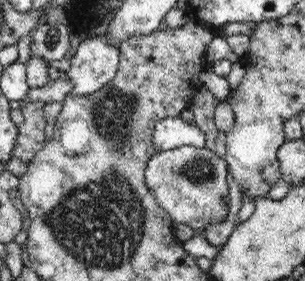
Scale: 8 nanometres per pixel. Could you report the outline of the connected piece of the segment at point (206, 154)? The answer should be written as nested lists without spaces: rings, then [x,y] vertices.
[[[182,146],[166,152],[154,152],[146,164],[146,186],[156,198],[156,204],[164,208],[176,224],[188,224],[190,228],[204,232],[212,224],[220,224],[228,218],[228,162],[220,160],[216,152],[206,148]]]

